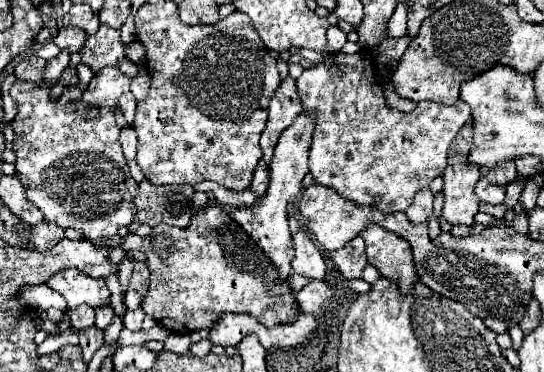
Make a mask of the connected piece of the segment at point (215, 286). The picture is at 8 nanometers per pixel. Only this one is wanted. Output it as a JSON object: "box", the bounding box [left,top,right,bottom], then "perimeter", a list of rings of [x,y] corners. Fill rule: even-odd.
{"box":[104,204,296,334],"perimeter":[[[216,204],[200,208],[186,228],[176,228],[162,222],[156,228],[152,228],[152,232],[144,238],[136,234],[126,234],[120,240],[116,235],[106,238],[104,244],[111,249],[121,246],[124,251],[134,249],[146,254],[150,286],[142,302],[142,310],[170,332],[186,334],[200,328],[208,328],[212,326],[212,318],[224,312],[246,312],[258,318],[258,322],[262,322],[264,326],[274,326],[274,322],[292,322],[292,318],[296,316],[296,298],[294,292],[290,292],[290,286],[286,282],[274,284],[276,270],[270,266],[268,258],[264,258],[264,254],[258,250],[252,238],[248,238],[248,234],[230,218],[230,214]]]}

